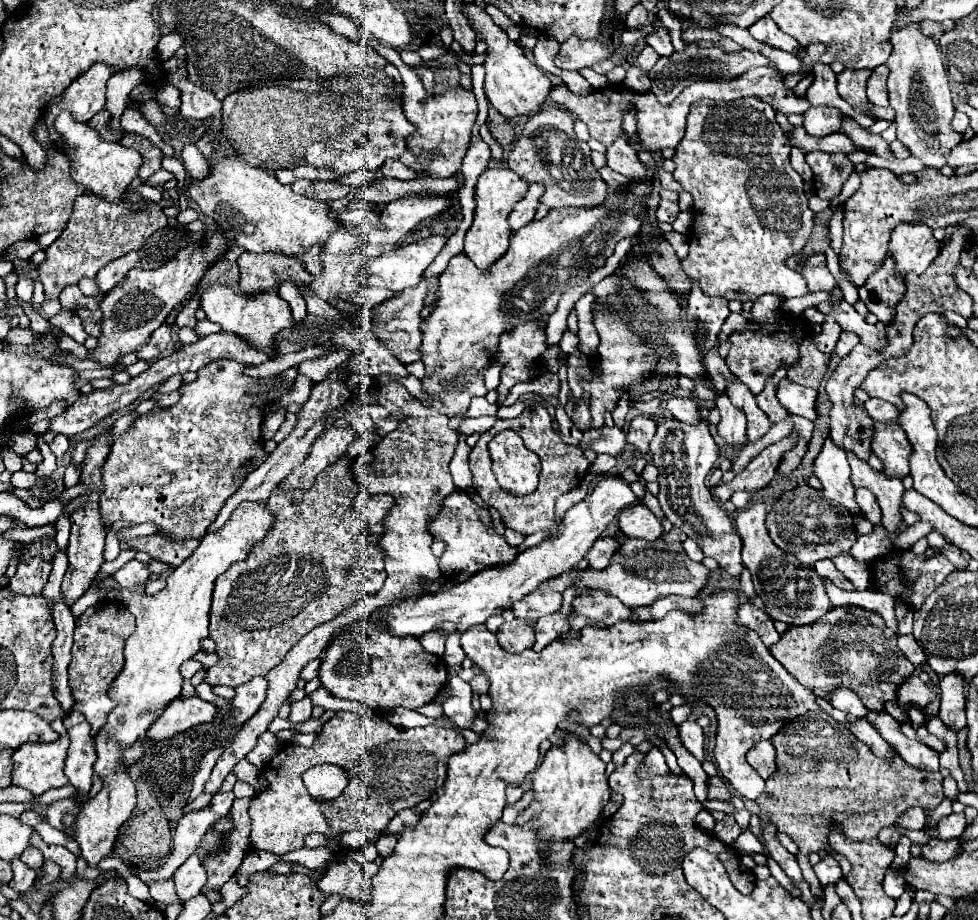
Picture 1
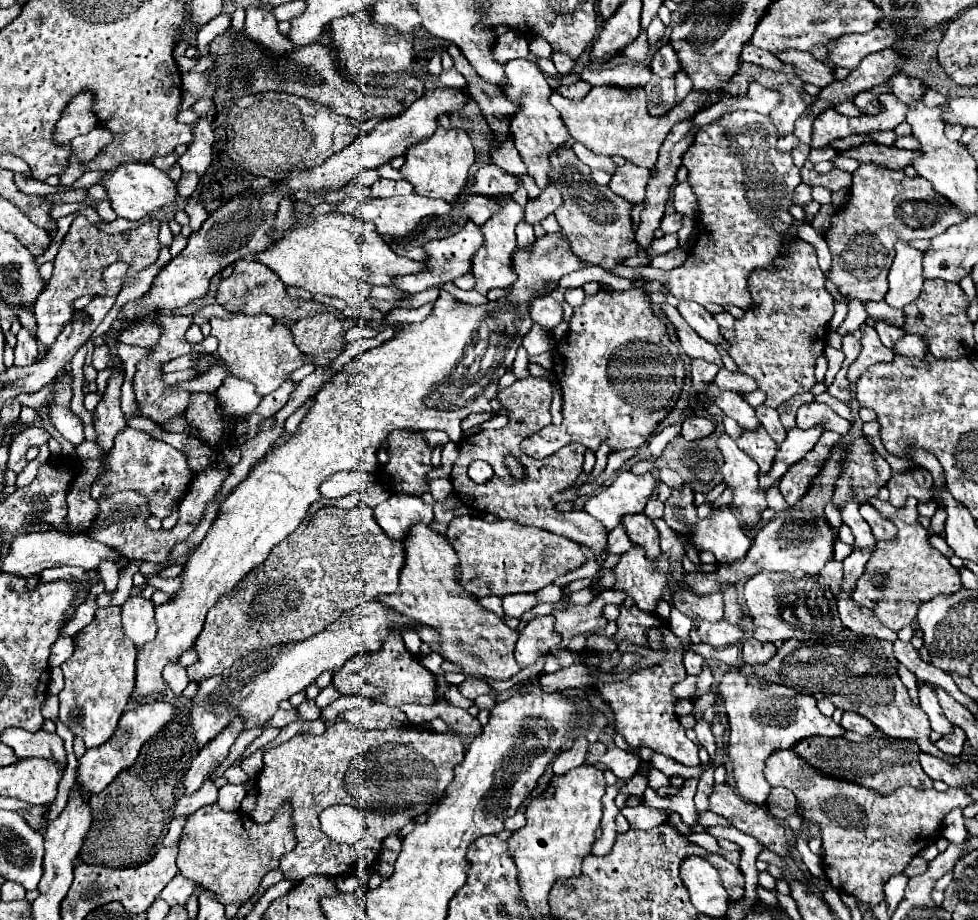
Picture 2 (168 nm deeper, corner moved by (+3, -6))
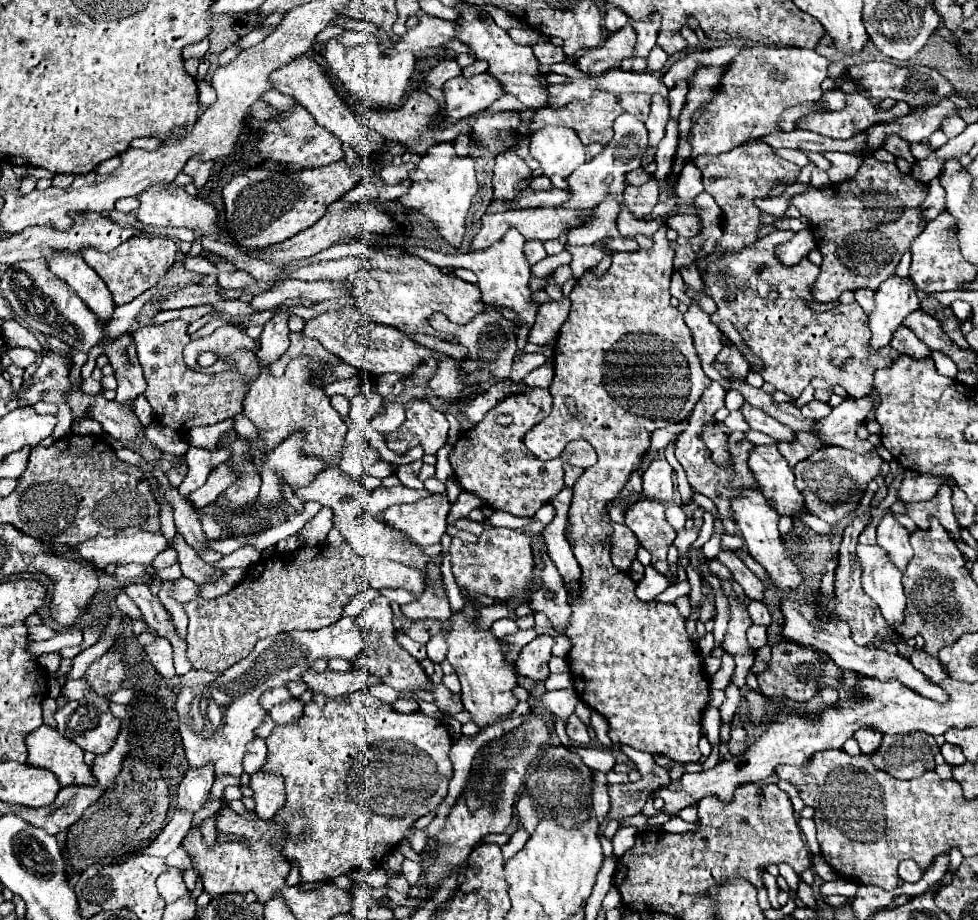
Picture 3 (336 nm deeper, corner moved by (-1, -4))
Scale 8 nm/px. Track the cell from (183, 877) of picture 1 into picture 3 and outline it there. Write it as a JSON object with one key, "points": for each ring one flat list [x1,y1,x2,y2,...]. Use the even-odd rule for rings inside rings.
{"points":[[170,868,168,872,164,872,156,880,158,892,166,902,174,902,174,900,178,900,180,896,184,896,188,892,188,888,184,884,184,878,182,878,182,872,184,872,182,868]]}

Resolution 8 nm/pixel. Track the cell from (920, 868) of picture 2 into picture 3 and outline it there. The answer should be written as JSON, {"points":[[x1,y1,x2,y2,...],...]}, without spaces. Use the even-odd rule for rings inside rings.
{"points":[[904,860,900,864,898,872,900,872,900,878,904,882,910,882,910,884,914,884,914,882,918,882,922,878,922,872,918,872,918,864,914,864,912,860]]}

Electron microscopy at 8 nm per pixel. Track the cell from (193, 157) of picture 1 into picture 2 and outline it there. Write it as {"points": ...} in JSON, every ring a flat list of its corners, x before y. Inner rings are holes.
{"points":[[188,198,186,212,190,216,190,228,192,228,192,232,196,232,202,226,202,222,208,218,206,208,204,208,202,200,198,200,198,198]]}

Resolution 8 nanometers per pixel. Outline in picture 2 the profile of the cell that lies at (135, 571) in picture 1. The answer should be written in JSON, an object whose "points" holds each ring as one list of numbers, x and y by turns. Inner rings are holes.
{"points":[[142,594,130,596,122,604,122,628,136,646,142,646,146,640,150,642,150,638,156,634,152,600,146,600]]}

